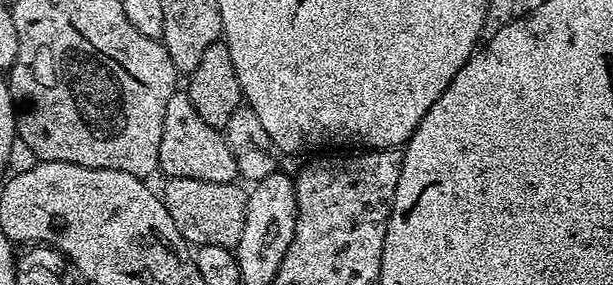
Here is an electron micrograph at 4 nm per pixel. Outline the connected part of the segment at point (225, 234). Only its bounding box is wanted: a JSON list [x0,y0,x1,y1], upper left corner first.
[159,177,247,247]

